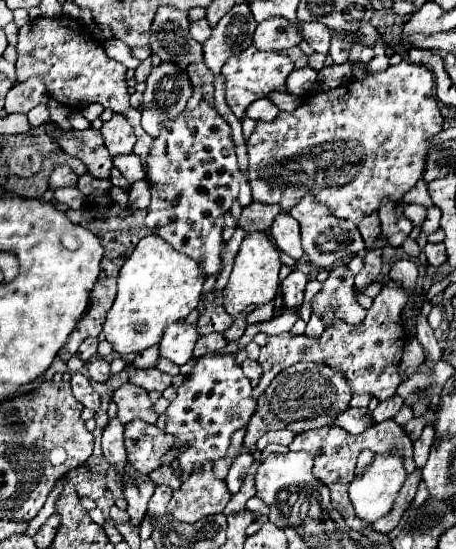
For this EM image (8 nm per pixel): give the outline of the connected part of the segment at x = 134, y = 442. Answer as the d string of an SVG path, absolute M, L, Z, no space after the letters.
M131 421L125 425L125 449L129 463L139 473L151 473L161 467L163 455L175 445L169 433L159 431L145 421Z

